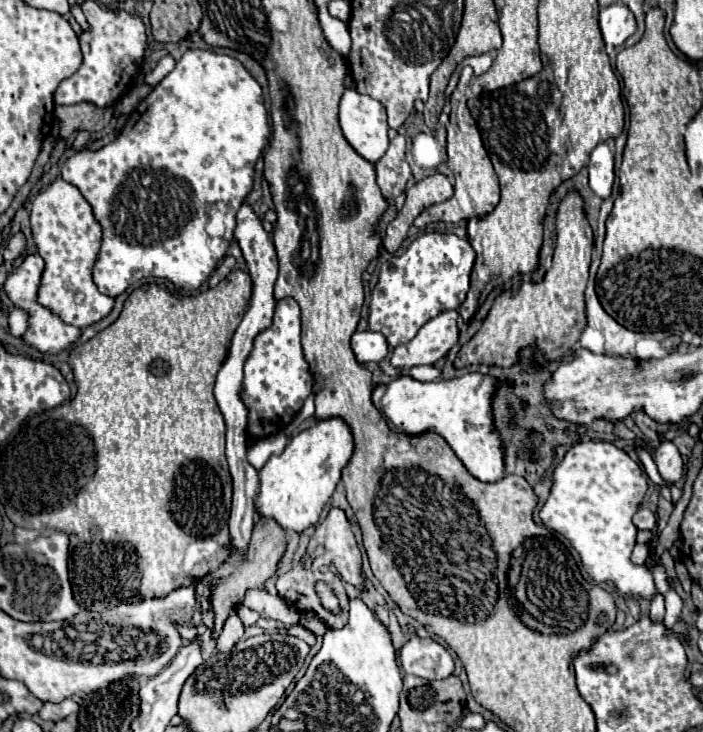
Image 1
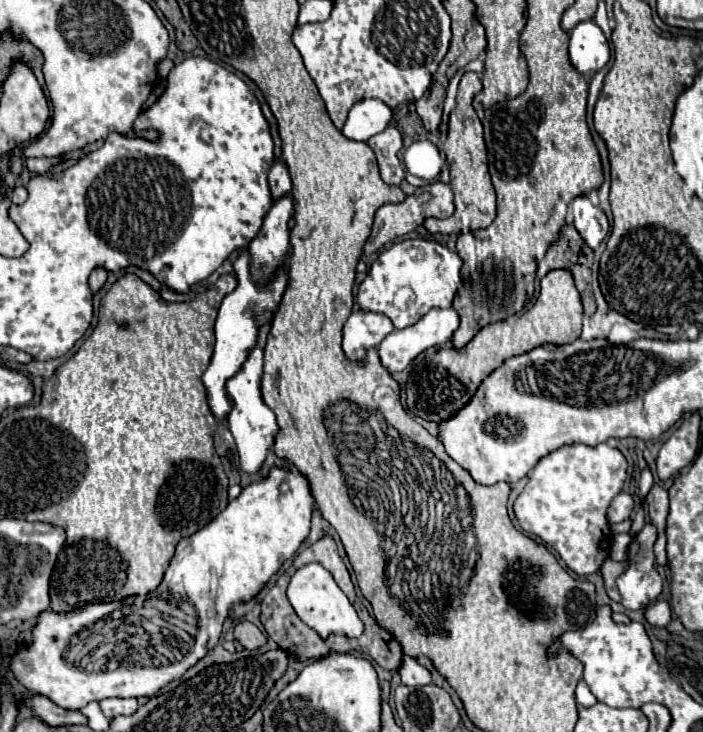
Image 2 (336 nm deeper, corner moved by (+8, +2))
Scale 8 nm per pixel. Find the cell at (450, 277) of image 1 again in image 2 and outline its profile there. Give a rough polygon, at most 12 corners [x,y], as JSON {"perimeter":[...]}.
{"perimeter":[[428,239],[382,251],[358,289],[396,329],[452,307],[462,259]]}

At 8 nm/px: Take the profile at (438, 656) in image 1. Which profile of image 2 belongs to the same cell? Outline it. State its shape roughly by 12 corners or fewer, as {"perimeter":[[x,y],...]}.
{"perimeter":[[404,655],[398,669],[408,687],[430,683],[430,673],[416,659]]}

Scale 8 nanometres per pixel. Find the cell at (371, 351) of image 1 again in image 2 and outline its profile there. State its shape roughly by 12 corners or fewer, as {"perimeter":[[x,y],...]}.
{"perimeter":[[354,311],[344,325],[344,353],[360,361],[394,331],[382,313]]}

